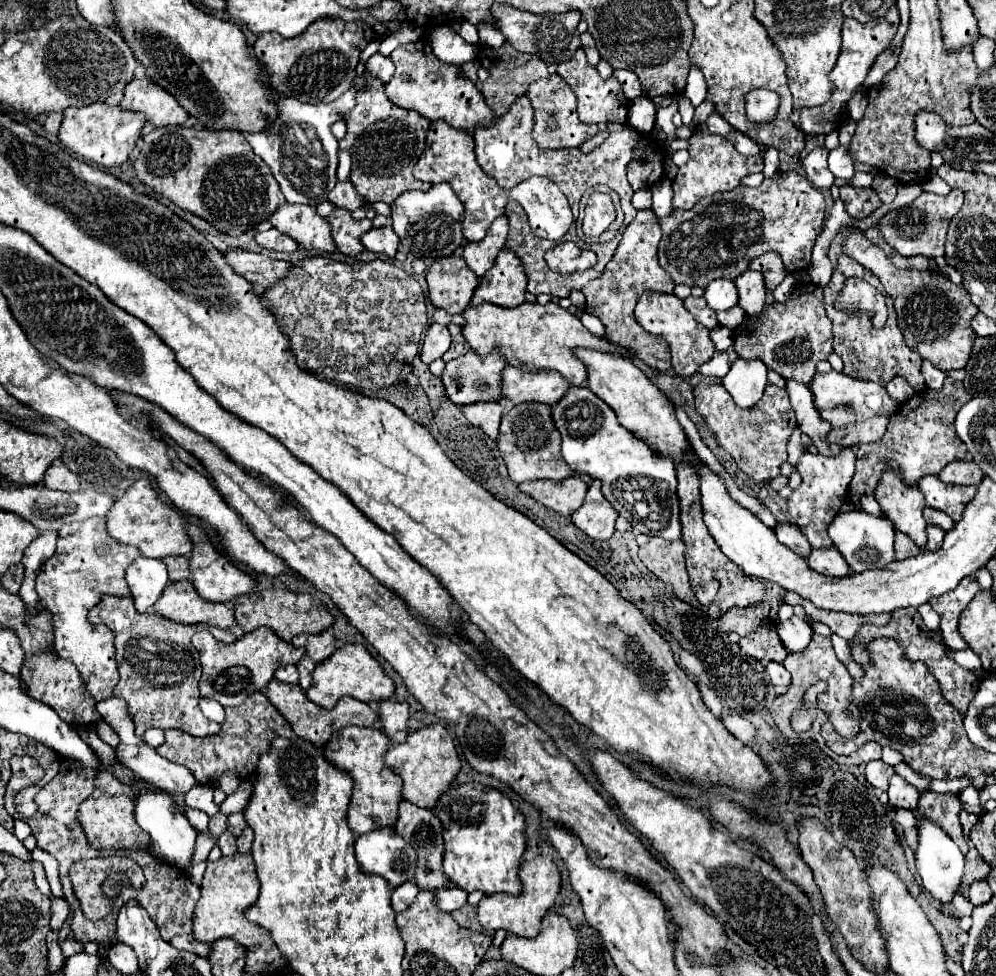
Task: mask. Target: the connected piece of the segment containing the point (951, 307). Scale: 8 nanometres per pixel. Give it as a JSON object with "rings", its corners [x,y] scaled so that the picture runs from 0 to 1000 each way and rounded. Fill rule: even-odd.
{"rings":[[[854,234],[850,238],[846,246],[846,260],[860,266],[885,287],[889,299],[899,307],[903,338],[915,359],[919,359],[925,367],[935,369],[947,381],[969,377],[977,359],[977,348],[981,344],[975,336],[975,328],[983,318],[973,307],[973,301],[967,293],[959,293],[949,283],[937,281],[933,277],[925,279],[899,275],[889,258],[874,246],[870,246],[868,238],[862,234]]]}

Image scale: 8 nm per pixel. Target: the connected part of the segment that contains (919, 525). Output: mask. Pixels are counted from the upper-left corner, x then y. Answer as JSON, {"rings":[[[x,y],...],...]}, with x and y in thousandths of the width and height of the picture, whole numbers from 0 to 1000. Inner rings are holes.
{"rings":[[[893,475],[893,484],[889,490],[885,490],[879,510],[899,541],[911,547],[927,564],[931,557],[931,535],[927,531],[929,510],[925,508],[923,500],[913,500],[907,496],[905,488],[899,482],[899,475]]]}

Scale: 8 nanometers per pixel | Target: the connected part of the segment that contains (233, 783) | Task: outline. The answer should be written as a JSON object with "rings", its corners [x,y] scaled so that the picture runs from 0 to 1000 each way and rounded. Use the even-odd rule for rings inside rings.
{"rings":[[[228,791],[228,793],[222,797],[222,801],[220,801],[220,799],[216,801],[216,805],[218,805],[218,807],[220,807],[220,803],[222,803],[222,807],[224,807],[228,814],[232,814],[232,811],[236,811],[236,809],[240,807],[242,799],[240,799],[234,791]]]}

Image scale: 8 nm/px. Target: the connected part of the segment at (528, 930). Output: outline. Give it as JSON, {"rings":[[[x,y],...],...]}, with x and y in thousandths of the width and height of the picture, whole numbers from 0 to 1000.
{"rings":[[[539,877],[537,881],[527,881],[521,887],[521,900],[525,906],[525,912],[519,920],[513,920],[511,916],[493,916],[485,918],[479,926],[479,941],[487,953],[509,953],[517,959],[537,959],[543,953],[543,941],[547,934],[557,926],[557,920],[561,916],[563,898],[557,887],[557,883],[551,877]]]}

